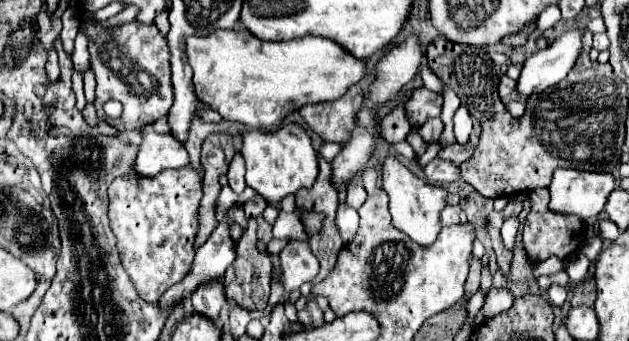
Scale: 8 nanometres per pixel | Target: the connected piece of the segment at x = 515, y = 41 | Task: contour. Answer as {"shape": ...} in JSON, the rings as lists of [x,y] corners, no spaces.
{"shape":[[[537,18],[527,25],[521,32],[502,39],[501,43],[513,48],[522,46],[526,43],[528,36],[537,28]]]}

